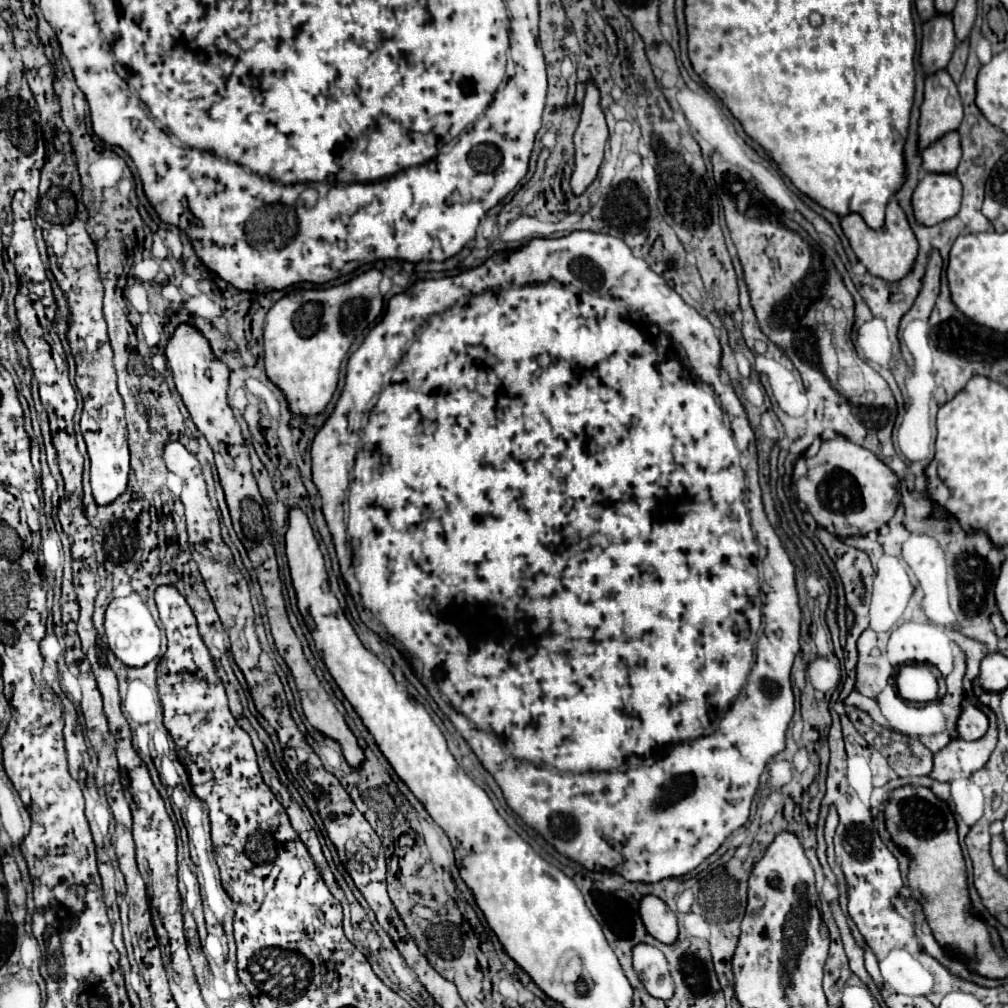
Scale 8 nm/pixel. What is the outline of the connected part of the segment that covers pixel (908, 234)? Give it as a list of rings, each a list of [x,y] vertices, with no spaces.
[[[892,199],[888,203],[886,223],[882,229],[878,229],[878,231],[870,229],[858,213],[850,213],[850,215],[842,217],[842,229],[850,241],[856,257],[860,259],[860,263],[864,263],[866,269],[874,277],[880,277],[888,283],[896,283],[896,281],[904,279],[904,275],[908,275],[908,271],[912,271],[916,257],[918,257],[918,239],[906,219],[906,213],[902,211],[902,207],[898,205],[896,199]]]

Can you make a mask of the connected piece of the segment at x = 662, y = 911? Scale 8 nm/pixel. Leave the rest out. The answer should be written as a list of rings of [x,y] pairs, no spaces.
[[[646,895],[640,901],[640,915],[648,933],[660,943],[672,945],[678,939],[678,921],[676,915],[664,905],[662,899]]]

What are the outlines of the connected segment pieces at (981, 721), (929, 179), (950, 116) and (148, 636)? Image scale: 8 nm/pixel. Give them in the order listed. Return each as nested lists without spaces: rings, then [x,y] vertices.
[[[964,701],[962,703],[962,717],[958,721],[958,735],[960,739],[966,739],[966,741],[976,741],[980,737],[984,737],[988,731],[988,717],[986,713],[970,703],[970,701]]]
[[[926,173],[918,183],[912,207],[918,223],[936,225],[960,209],[962,183],[954,173]]]
[[[936,71],[926,77],[924,103],[920,107],[920,149],[934,143],[948,131],[958,129],[962,121],[962,103],[950,73]]]
[[[132,593],[124,599],[114,599],[108,605],[106,617],[104,617],[104,629],[108,637],[108,647],[128,667],[140,669],[160,655],[160,629],[154,623],[144,601],[138,597],[138,593]]]

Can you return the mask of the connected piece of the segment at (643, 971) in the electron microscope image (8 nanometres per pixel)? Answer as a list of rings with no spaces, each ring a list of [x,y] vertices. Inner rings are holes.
[[[636,945],[632,957],[634,957],[634,971],[644,983],[646,991],[656,999],[664,1001],[672,999],[674,983],[664,953],[652,945]]]

